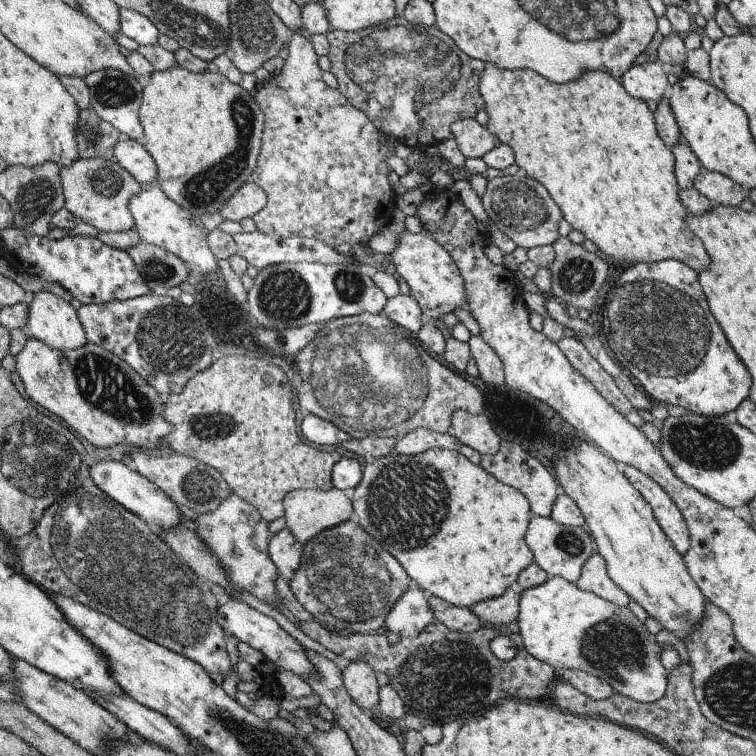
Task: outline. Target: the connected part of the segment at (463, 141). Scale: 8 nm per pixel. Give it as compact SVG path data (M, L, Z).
M464 119L451 124L453 138L460 152L468 158L480 158L493 148L500 146L500 139L492 134L486 126L480 125L475 119Z

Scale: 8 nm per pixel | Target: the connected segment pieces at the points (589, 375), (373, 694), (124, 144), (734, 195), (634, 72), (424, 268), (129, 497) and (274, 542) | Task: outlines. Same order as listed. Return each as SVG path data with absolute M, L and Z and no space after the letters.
M567 334L557 345L570 364L582 374L583 378L587 378L620 414L628 414L632 410L629 398L626 398L615 380L600 366L582 341L574 335Z
M365 660L350 661L350 664L343 670L343 681L348 694L360 708L368 710L379 704L376 671Z
M122 137L116 143L114 160L127 170L140 184L158 180L158 166L155 159L141 142Z
M701 167L693 186L715 205L738 206L749 196L749 189L735 183L730 177Z
M647 61L631 66L621 76L621 83L630 96L641 101L655 100L659 102L668 86L667 74L668 69L662 61Z
M405 230L400 238L398 248L392 254L392 262L396 267L397 277L402 277L408 284L409 295L416 300L426 320L442 320L443 316L453 313L456 308L468 307L468 295L462 275L448 251L428 231L412 234Z
M110 460L98 462L92 467L92 478L101 491L144 520L152 532L173 529L182 524L183 513L178 509L178 505L159 486L132 469L129 463Z
M286 527L274 536L268 543L269 557L276 565L277 574L290 581L300 566L304 545Z

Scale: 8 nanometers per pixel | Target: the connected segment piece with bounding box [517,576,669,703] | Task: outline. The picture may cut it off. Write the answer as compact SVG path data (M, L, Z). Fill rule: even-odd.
M555 576L521 594L517 622L525 649L534 658L553 666L554 670L580 669L595 674L610 683L614 692L643 703L651 703L664 696L669 671L660 661L662 644L629 607L612 604L593 592L582 590L576 583Z

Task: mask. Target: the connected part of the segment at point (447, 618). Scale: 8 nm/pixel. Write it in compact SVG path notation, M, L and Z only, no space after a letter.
M430 595L428 597L429 605L435 614L436 621L444 623L452 630L460 632L474 632L483 626L476 613L473 613L468 607L457 607L450 605L440 597Z

